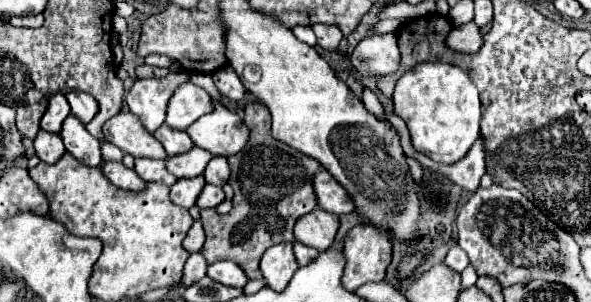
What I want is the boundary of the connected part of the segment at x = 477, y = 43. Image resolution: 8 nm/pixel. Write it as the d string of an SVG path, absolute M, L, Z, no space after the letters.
M474 21L462 26L454 26L446 38L446 46L456 52L472 54L482 46L482 34L480 28L474 24Z

